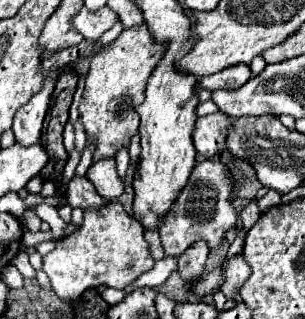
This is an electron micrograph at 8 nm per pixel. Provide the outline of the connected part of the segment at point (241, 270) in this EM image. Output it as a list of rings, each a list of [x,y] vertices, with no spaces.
[[[234,255],[234,257],[228,261],[224,273],[226,273],[226,281],[224,281],[224,285],[222,285],[222,293],[230,297],[232,291],[240,289],[244,277],[248,277],[248,273],[250,273],[250,267],[248,267],[248,263],[244,261],[242,255]]]

